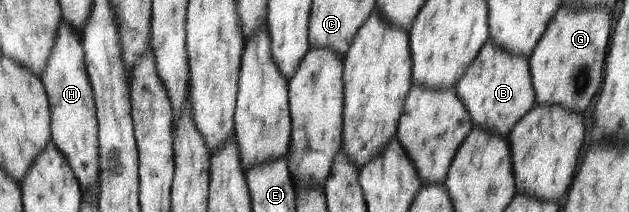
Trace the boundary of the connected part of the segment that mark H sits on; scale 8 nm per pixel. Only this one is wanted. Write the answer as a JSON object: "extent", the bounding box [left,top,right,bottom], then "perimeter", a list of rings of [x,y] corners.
{"extent":[41,18,100,195],"perimeter":[[[66,18],[60,20],[60,29],[56,34],[56,47],[48,60],[46,70],[42,72],[41,80],[47,89],[51,101],[51,130],[54,144],[68,156],[72,170],[79,178],[83,195],[100,195],[100,144],[99,121],[95,104],[95,93],[88,75],[83,37],[81,32],[72,28]]]}

